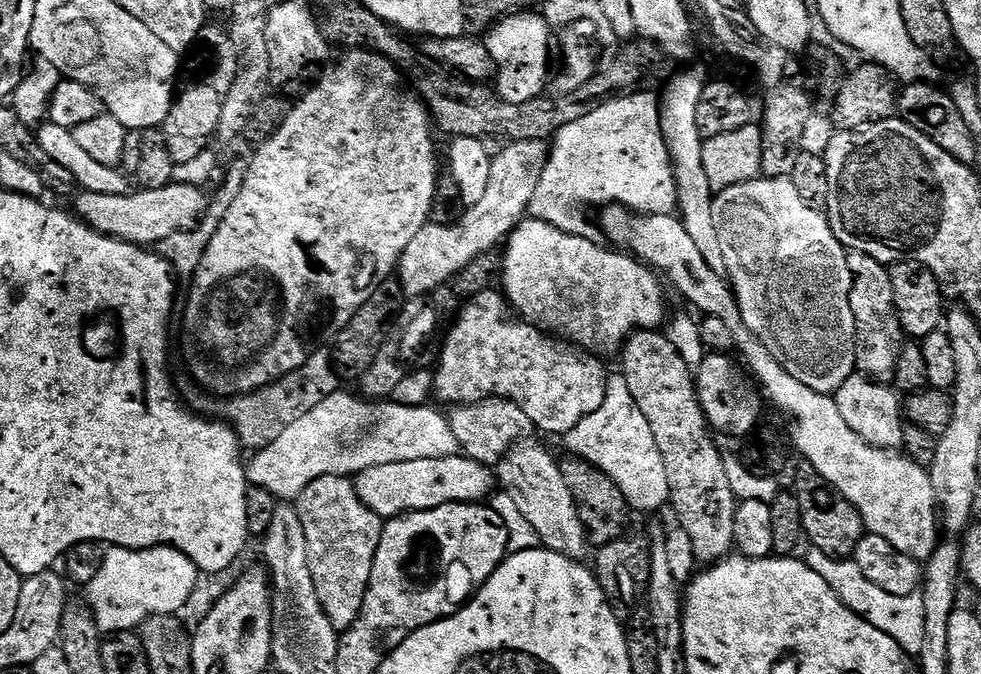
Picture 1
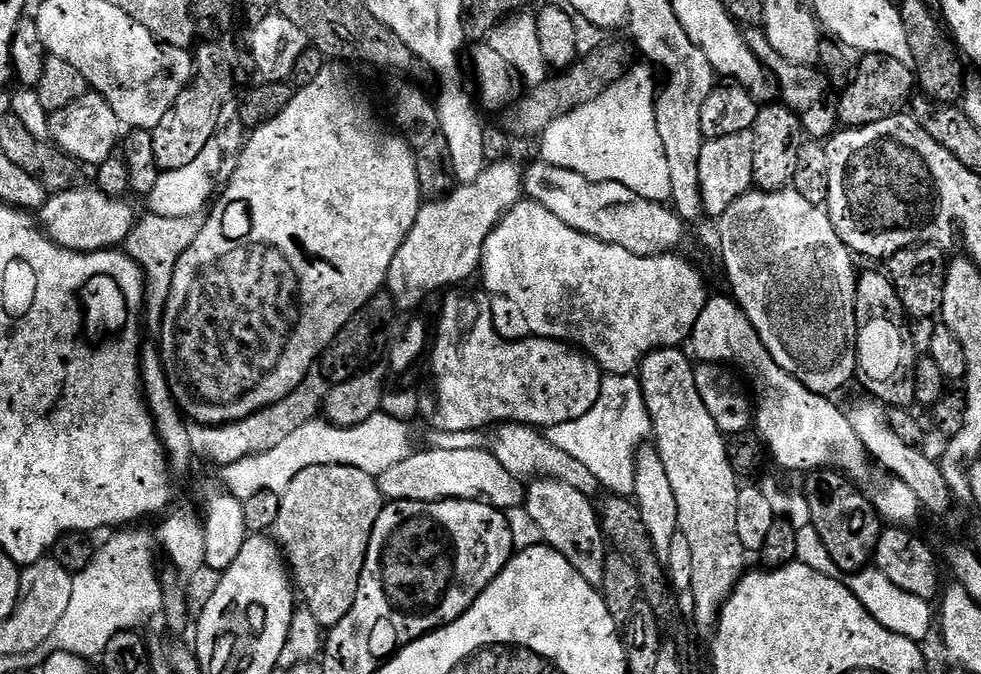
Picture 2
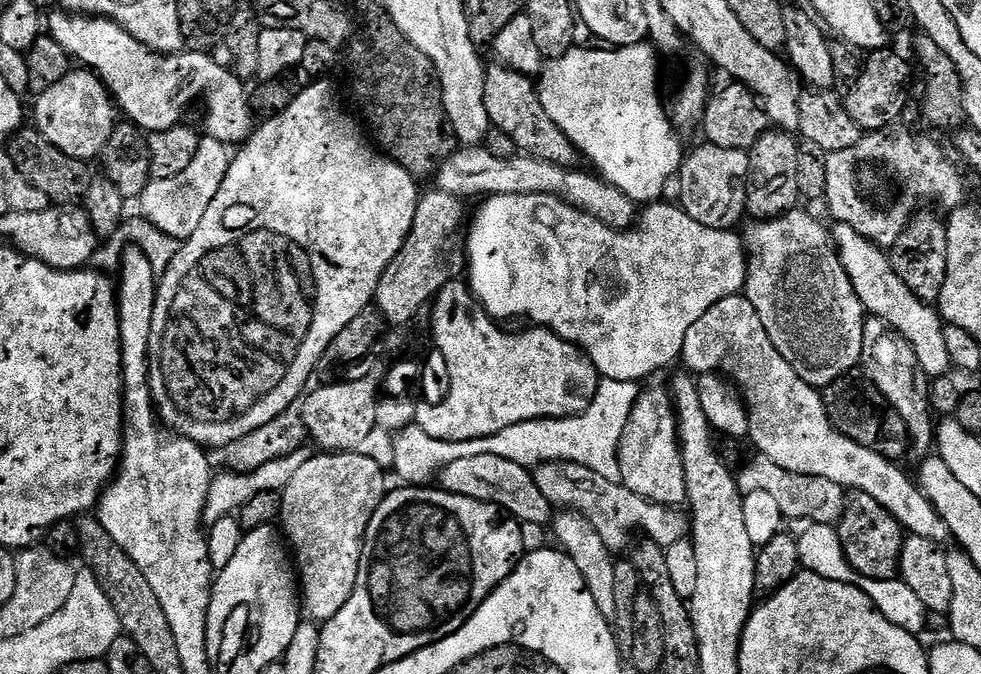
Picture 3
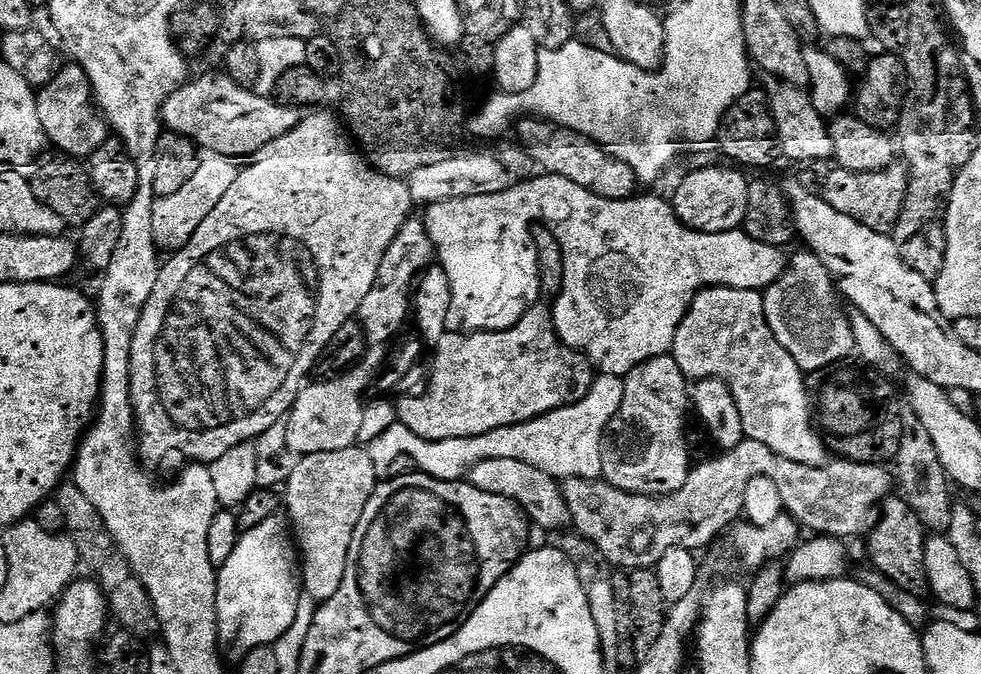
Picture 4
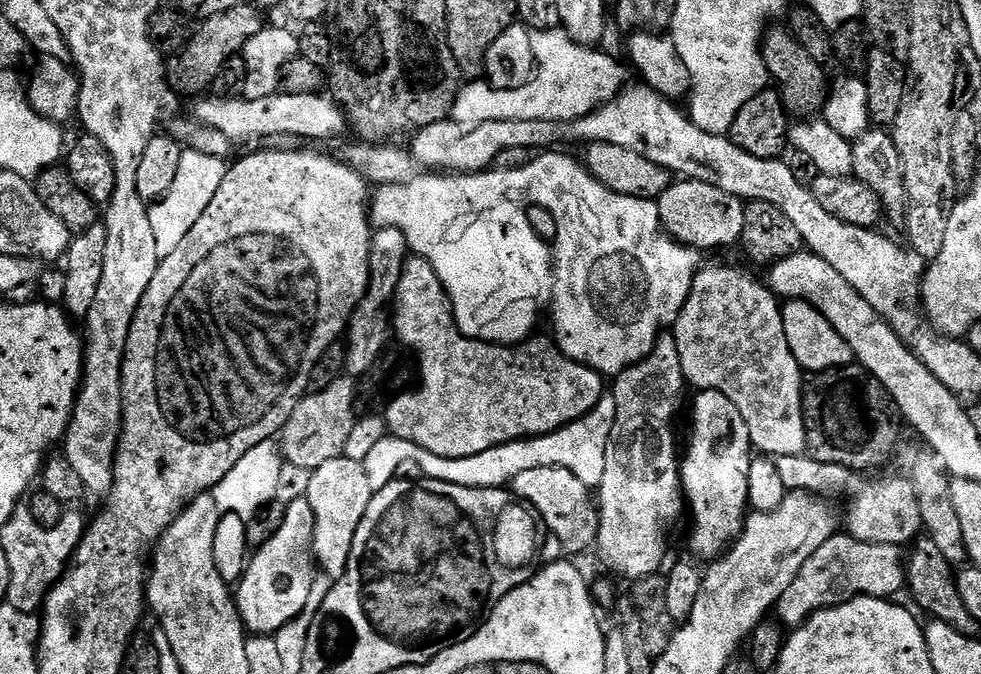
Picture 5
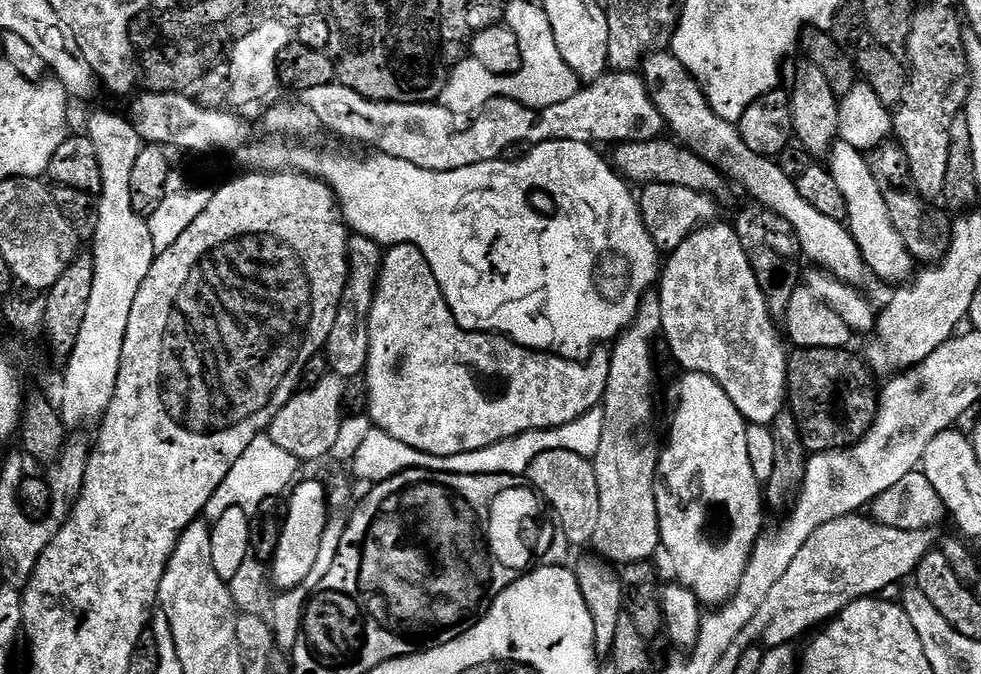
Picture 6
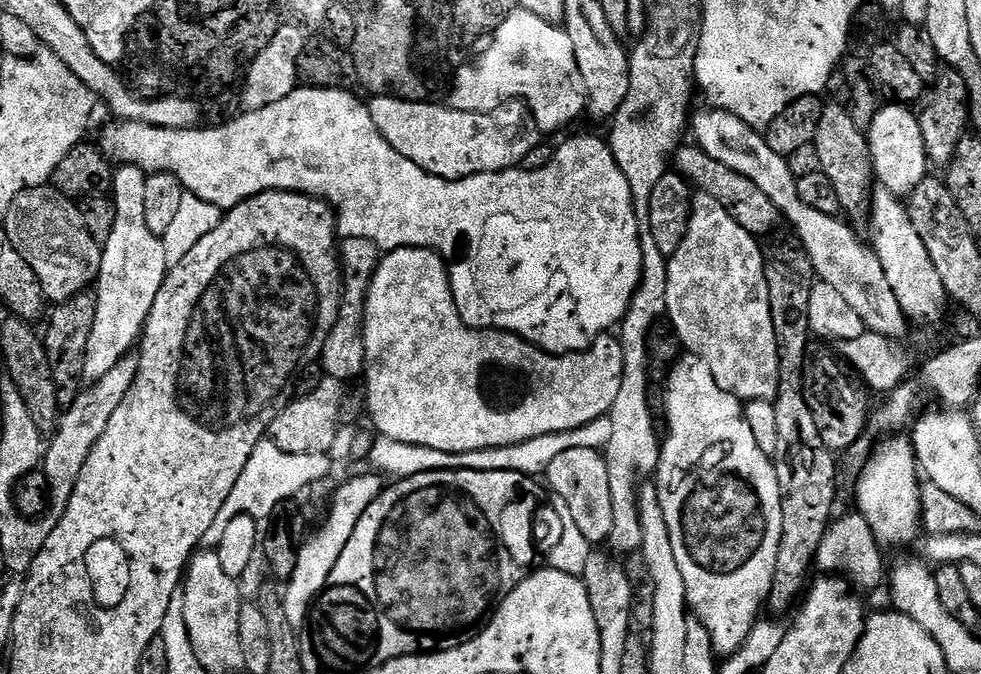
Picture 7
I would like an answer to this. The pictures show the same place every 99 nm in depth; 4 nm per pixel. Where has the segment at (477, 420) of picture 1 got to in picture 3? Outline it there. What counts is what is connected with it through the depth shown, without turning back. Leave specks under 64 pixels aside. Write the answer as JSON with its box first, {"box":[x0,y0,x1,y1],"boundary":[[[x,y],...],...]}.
{"box":[532,460,690,554],"boundary":[[[561,460],[558,462],[546,462],[545,464],[536,465],[532,472],[532,477],[538,486],[538,490],[542,490],[546,502],[550,502],[560,510],[577,512],[586,522],[590,522],[590,526],[594,526],[594,530],[598,532],[598,538],[602,538],[602,542],[614,554],[620,554],[624,547],[625,551],[633,543],[634,535],[632,536],[632,532],[640,532],[636,534],[654,541],[663,549],[684,540],[689,535],[690,520],[685,513],[682,513],[683,515],[679,514],[679,509],[655,504],[652,500],[642,498],[630,491],[619,480],[602,478],[602,474],[594,474],[594,470],[586,470],[586,466],[578,466],[574,462],[562,462]]]}

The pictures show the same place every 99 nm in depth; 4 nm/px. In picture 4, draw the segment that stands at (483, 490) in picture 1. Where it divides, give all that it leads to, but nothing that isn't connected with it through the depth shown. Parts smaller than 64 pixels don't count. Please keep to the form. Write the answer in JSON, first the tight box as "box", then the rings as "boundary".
{"box":[470,458,570,530],"boundary":[[[508,458],[489,460],[487,464],[478,464],[470,473],[470,482],[478,490],[486,490],[490,494],[498,494],[502,498],[510,498],[519,508],[523,508],[533,525],[547,530],[568,528],[570,517],[564,489],[557,477],[546,474],[534,466],[526,466],[526,462],[518,462]]]}

